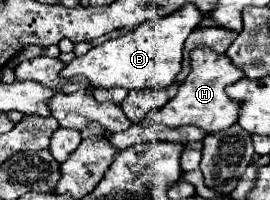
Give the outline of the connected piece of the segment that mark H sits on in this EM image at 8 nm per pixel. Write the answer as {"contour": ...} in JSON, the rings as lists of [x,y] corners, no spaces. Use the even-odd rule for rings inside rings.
{"contour":[[[193,49],[191,51],[191,73],[179,85],[177,95],[167,105],[163,105],[159,111],[151,111],[139,123],[143,123],[145,127],[149,127],[151,123],[163,123],[173,129],[183,127],[183,125],[195,125],[203,129],[207,135],[225,131],[237,121],[237,105],[225,95],[225,87],[231,83],[237,83],[241,77],[243,73],[237,67],[233,67],[227,55],[217,55],[211,49]]]}

